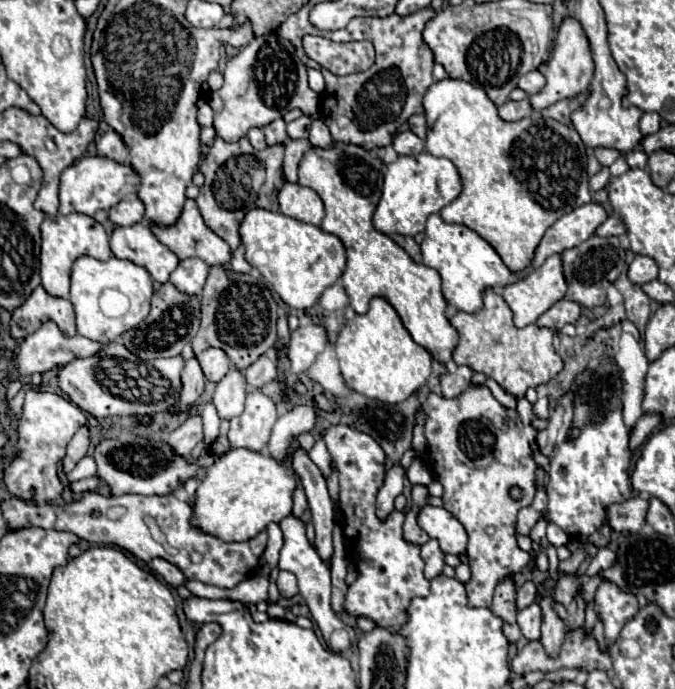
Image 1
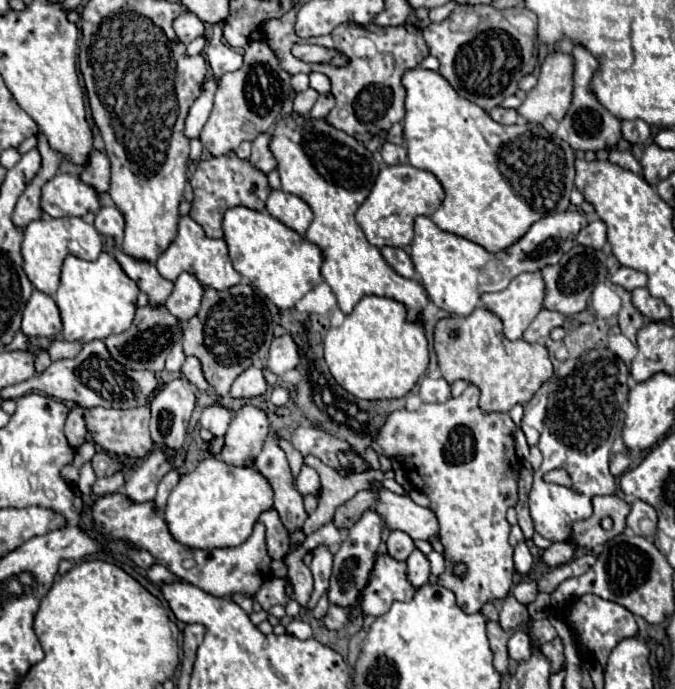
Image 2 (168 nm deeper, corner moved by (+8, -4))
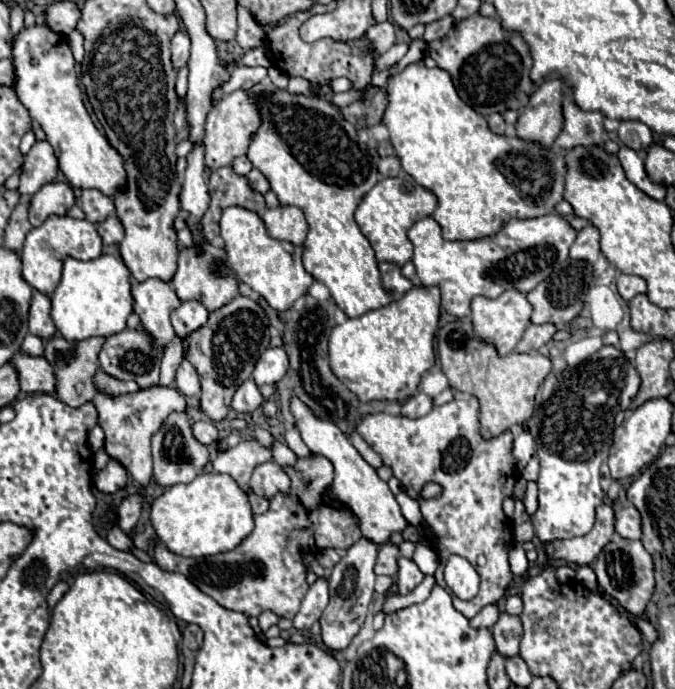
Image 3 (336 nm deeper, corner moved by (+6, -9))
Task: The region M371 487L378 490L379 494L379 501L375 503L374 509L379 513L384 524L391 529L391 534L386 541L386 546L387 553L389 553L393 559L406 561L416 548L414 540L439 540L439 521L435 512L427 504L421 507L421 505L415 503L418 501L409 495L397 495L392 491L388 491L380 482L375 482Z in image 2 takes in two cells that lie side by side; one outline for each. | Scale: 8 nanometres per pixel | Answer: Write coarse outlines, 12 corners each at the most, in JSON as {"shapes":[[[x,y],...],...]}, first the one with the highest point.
{"shapes":[[[380,482],[374,509],[391,530],[414,540],[439,540],[427,504]],[[391,530],[386,541],[393,559],[406,561],[416,548],[414,539]]]}

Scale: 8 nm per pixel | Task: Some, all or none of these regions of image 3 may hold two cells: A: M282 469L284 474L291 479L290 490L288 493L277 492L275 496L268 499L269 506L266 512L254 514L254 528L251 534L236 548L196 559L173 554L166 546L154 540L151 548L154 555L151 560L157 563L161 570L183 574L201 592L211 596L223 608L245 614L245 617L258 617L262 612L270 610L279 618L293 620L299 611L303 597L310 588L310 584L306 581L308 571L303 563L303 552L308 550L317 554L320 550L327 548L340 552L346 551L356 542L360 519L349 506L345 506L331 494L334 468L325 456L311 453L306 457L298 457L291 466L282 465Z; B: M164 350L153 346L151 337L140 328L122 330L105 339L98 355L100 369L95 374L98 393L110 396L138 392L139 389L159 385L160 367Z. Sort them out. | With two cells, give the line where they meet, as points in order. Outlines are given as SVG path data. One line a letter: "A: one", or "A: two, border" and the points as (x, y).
A: one
B: two, border (99, 369), (119, 380), (133, 380), (140, 388)

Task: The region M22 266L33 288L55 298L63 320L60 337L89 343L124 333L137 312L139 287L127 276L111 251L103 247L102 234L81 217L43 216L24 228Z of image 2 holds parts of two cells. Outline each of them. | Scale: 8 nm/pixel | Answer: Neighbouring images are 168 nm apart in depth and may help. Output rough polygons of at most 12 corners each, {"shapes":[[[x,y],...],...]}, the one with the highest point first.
{"shapes":[[[43,216],[24,228],[22,266],[55,298],[65,258],[95,261],[102,234],[81,217]],[[111,251],[67,256],[60,337],[124,333],[139,292]]]}

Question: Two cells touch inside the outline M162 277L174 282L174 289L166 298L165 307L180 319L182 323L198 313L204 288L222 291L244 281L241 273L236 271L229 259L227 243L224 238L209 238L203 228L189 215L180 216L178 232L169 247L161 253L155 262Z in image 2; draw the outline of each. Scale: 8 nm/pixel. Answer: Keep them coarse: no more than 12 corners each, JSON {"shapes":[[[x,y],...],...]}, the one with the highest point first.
{"shapes":[[[189,215],[155,262],[175,282],[185,271],[204,288],[244,281],[224,238],[209,238]],[[193,273],[177,276],[165,307],[182,323],[198,313],[204,286]]]}

